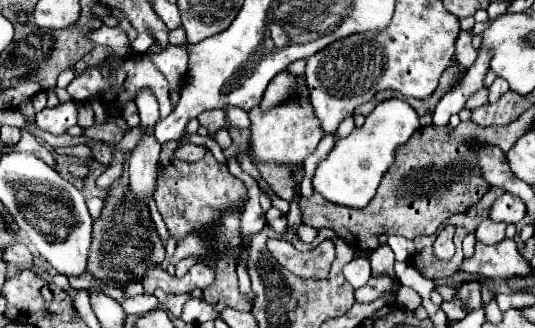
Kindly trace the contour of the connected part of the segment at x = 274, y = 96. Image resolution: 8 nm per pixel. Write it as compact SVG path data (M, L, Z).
M279 73L267 87L261 107L271 107L271 103L279 103L279 99L283 99L283 95L287 95L287 91L291 91L291 83L293 83L293 75L289 73Z

